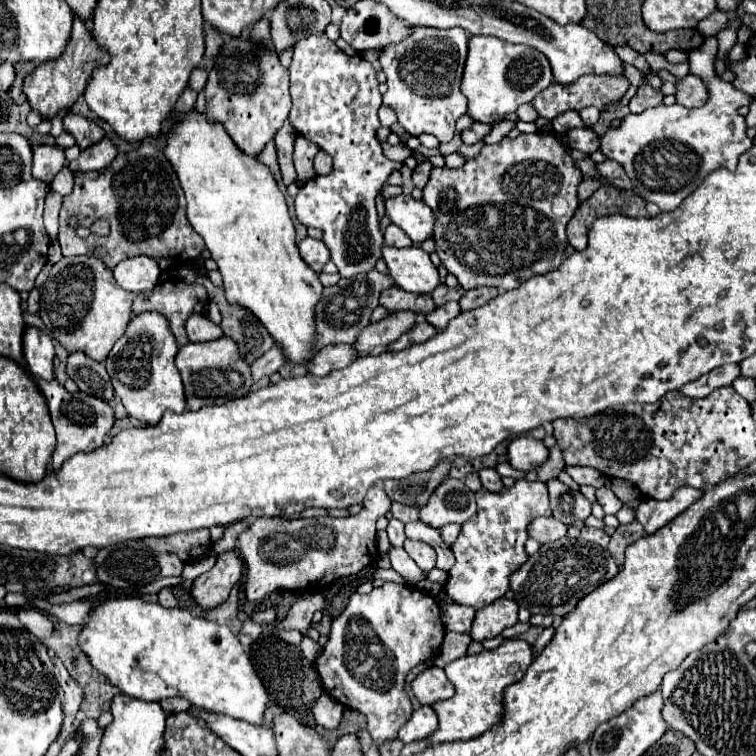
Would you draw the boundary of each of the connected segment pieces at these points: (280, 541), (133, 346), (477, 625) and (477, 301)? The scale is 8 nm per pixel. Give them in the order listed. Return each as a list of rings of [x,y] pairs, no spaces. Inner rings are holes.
[[[372,486],[364,498],[364,508],[348,518],[258,518],[238,536],[238,548],[248,562],[248,586],[244,586],[250,602],[262,600],[276,588],[284,590],[316,590],[338,578],[358,574],[370,566],[376,550],[376,520],[390,510],[390,498],[382,486]]]
[[[142,312],[130,320],[124,336],[112,346],[104,362],[114,392],[130,416],[144,420],[148,424],[156,424],[166,410],[178,414],[186,410],[182,380],[174,366],[174,356],[178,348],[180,346],[176,342],[176,336],[172,334],[164,314]]]
[[[498,598],[484,610],[476,612],[470,636],[476,642],[496,638],[498,634],[502,634],[502,630],[514,626],[516,622],[518,622],[518,604],[508,598]]]
[[[488,286],[468,290],[468,292],[460,298],[460,308],[462,308],[464,312],[466,312],[466,310],[474,310],[474,308],[486,304],[488,300],[492,300],[496,294],[498,294],[498,290],[496,290],[496,288],[488,288]]]

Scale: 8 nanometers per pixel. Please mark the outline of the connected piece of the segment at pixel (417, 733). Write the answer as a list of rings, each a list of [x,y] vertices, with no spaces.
[[[422,706],[418,710],[412,712],[412,718],[404,724],[404,728],[400,730],[398,738],[404,744],[412,744],[412,742],[422,742],[426,738],[430,738],[438,728],[438,716],[430,706]]]

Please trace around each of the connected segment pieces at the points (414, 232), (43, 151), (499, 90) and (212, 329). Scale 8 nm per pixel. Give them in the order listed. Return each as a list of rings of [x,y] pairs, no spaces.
[[[400,194],[386,198],[384,204],[390,222],[402,228],[414,240],[414,244],[422,244],[428,236],[432,236],[434,214],[422,200],[414,200],[408,194]]]
[[[40,144],[34,148],[34,178],[40,178],[42,182],[52,182],[52,178],[62,170],[64,164],[64,148],[48,144]]]
[[[472,36],[460,90],[468,98],[468,114],[486,124],[498,124],[520,104],[530,102],[536,94],[552,84],[550,62],[538,50],[524,44],[510,44],[494,36]]]
[[[192,314],[192,318],[188,318],[186,332],[190,342],[208,342],[222,336],[222,328],[202,314]]]

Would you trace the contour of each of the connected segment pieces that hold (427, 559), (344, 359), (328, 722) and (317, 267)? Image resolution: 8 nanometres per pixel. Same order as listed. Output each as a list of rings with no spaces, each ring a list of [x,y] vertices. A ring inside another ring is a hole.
[[[406,538],[404,542],[404,550],[408,552],[408,556],[424,570],[424,572],[430,572],[436,564],[436,552],[432,550],[432,546],[424,544],[424,542],[418,542],[418,540],[410,540]]]
[[[334,344],[316,352],[314,358],[306,364],[306,368],[314,376],[324,376],[336,368],[348,366],[354,358],[356,358],[356,352],[350,344]]]
[[[324,692],[314,704],[312,704],[312,714],[316,724],[320,724],[326,730],[336,730],[340,720],[342,720],[342,708],[340,702],[336,702],[328,692]]]
[[[304,238],[302,242],[298,242],[298,250],[302,260],[314,270],[314,272],[322,272],[324,264],[330,260],[330,252],[324,246],[322,240],[314,240],[314,238]]]

